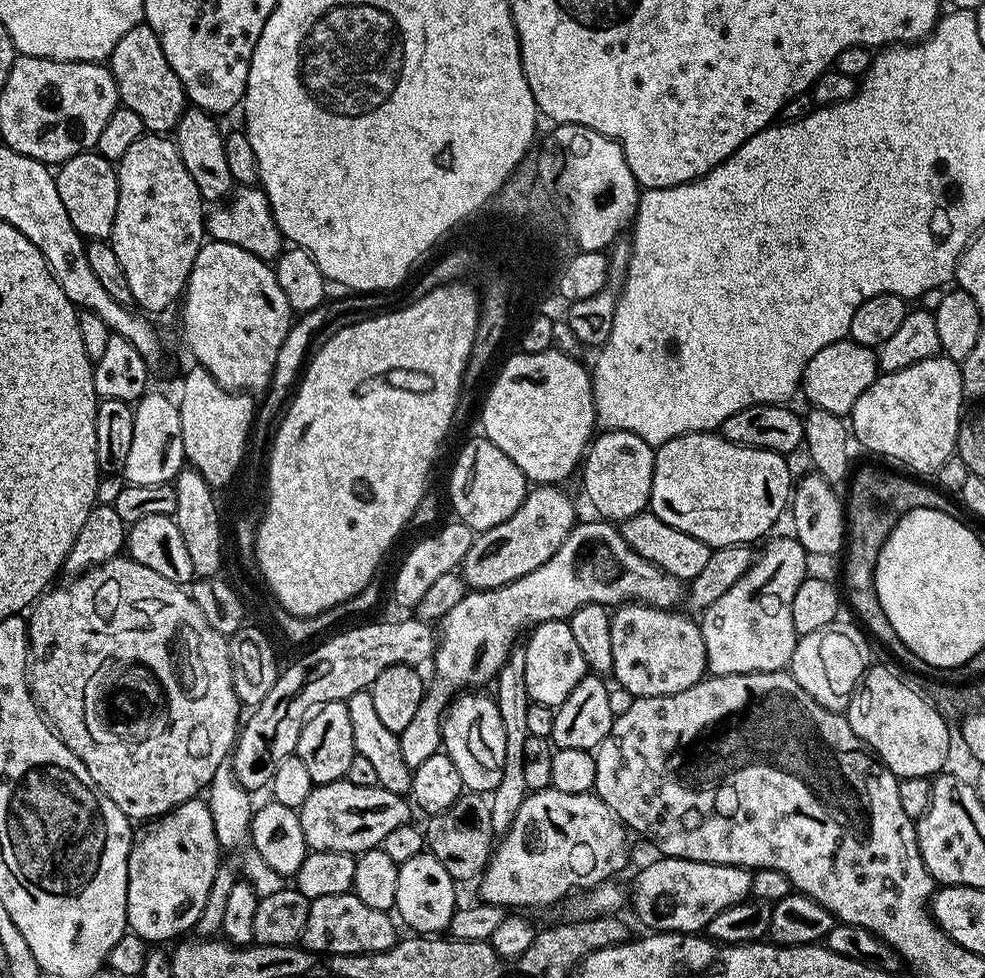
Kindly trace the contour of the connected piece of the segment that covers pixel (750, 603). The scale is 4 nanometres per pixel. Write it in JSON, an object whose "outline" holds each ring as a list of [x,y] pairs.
{"outline":[[[773,535],[764,546],[750,570],[718,602],[703,609],[704,620],[699,621],[699,626],[711,675],[782,672],[791,665],[798,639],[792,617],[794,594],[809,575],[810,556],[795,537]]]}

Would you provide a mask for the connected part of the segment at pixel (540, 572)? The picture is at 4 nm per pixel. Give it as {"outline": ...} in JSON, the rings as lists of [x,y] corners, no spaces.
{"outline":[[[603,518],[581,519],[570,530],[566,542],[558,546],[558,550],[538,570],[518,578],[501,588],[491,588],[485,592],[479,590],[465,591],[462,602],[454,606],[444,615],[438,624],[438,643],[434,657],[436,664],[436,681],[427,685],[422,706],[418,706],[418,714],[410,721],[410,726],[398,735],[402,746],[402,758],[406,758],[406,766],[412,769],[422,766],[430,754],[441,751],[441,723],[457,694],[465,690],[475,689],[475,684],[491,685],[499,676],[506,658],[512,653],[520,631],[531,629],[533,626],[547,620],[568,620],[580,607],[587,604],[603,604],[619,606],[629,602],[646,604],[649,608],[677,607],[676,603],[683,601],[686,596],[685,581],[674,578],[674,574],[666,574],[658,566],[654,566],[642,554],[638,554],[624,541],[623,531],[615,523]]]}

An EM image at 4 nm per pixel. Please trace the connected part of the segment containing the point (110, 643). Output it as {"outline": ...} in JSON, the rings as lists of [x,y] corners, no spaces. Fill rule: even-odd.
{"outline":[[[127,555],[115,556],[113,560],[102,562],[69,580],[72,581],[65,588],[53,587],[51,590],[45,591],[27,617],[28,655],[30,657],[28,686],[32,690],[32,697],[36,699],[37,706],[44,714],[44,719],[60,735],[61,742],[70,746],[70,750],[74,750],[74,754],[78,754],[78,758],[82,758],[82,766],[86,766],[86,770],[90,770],[90,778],[94,778],[94,782],[98,782],[98,786],[104,791],[106,798],[110,798],[110,802],[114,802],[114,806],[118,806],[118,810],[122,810],[122,814],[126,814],[129,821],[151,822],[165,816],[179,804],[199,797],[208,788],[216,769],[222,765],[223,760],[220,756],[160,756],[160,744],[164,744],[164,736],[135,736],[135,734],[120,736],[122,726],[131,724],[128,716],[124,716],[124,723],[120,720],[120,700],[124,700],[123,709],[128,708],[128,696],[120,696],[120,688],[161,688],[167,694],[188,692],[188,696],[192,700],[185,702],[184,712],[186,715],[192,716],[193,722],[190,724],[190,729],[195,733],[200,732],[200,744],[204,744],[204,740],[220,740],[220,736],[228,736],[228,745],[234,749],[242,727],[242,715],[240,716],[242,705],[239,698],[236,697],[232,681],[232,659],[228,653],[228,637],[223,636],[218,630],[214,630],[214,626],[210,626],[210,622],[206,622],[206,618],[202,618],[202,610],[198,610],[191,595],[181,585],[170,582],[170,578],[162,578],[162,574],[154,574],[154,570],[134,562]]]}

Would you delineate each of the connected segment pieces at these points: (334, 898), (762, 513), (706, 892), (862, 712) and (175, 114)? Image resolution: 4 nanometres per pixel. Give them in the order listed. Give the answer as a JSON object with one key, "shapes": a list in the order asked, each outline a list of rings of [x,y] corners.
{"shapes":[[[[352,892],[326,894],[326,898],[312,901],[310,918],[306,918],[306,930],[301,934],[299,943],[309,952],[334,956],[381,952],[396,944],[398,933],[395,923],[397,921],[389,913],[366,906],[366,902]]],[[[715,431],[686,432],[683,436],[659,445],[655,453],[650,501],[652,515],[666,522],[666,526],[674,526],[674,530],[682,530],[698,538],[698,542],[707,544],[713,550],[735,544],[752,546],[755,540],[763,541],[773,531],[775,520],[789,507],[794,479],[781,453],[747,448],[730,442]]],[[[660,856],[637,874],[632,888],[630,886],[630,906],[632,904],[639,920],[651,931],[696,934],[707,929],[714,916],[729,905],[747,899],[751,893],[751,887],[752,874],[745,868]]],[[[869,667],[865,671],[854,695],[850,698],[846,715],[854,734],[885,764],[897,778],[932,778],[941,771],[952,748],[952,736],[948,733],[949,721],[932,705],[931,700],[916,692],[904,680],[899,680],[888,668]]],[[[141,22],[126,30],[118,46],[114,46],[110,67],[120,95],[120,104],[134,110],[149,133],[171,133],[184,113],[186,97],[182,82],[178,74],[174,74],[170,62],[166,62],[166,54],[162,54],[162,42],[158,42],[151,26]]]]}

